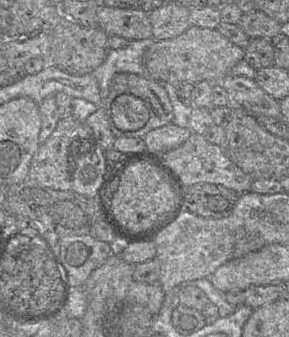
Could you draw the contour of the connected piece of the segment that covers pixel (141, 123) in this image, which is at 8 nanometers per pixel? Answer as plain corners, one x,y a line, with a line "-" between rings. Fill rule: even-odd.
130,72
116,73
111,80
107,96
102,100
102,105
97,105
97,106
104,108
107,116
107,121
109,123
109,127
115,137
143,137
149,131
164,126
166,124
169,124
173,121
173,108
168,93
166,91
166,87
162,83
150,78
146,74
136,74

